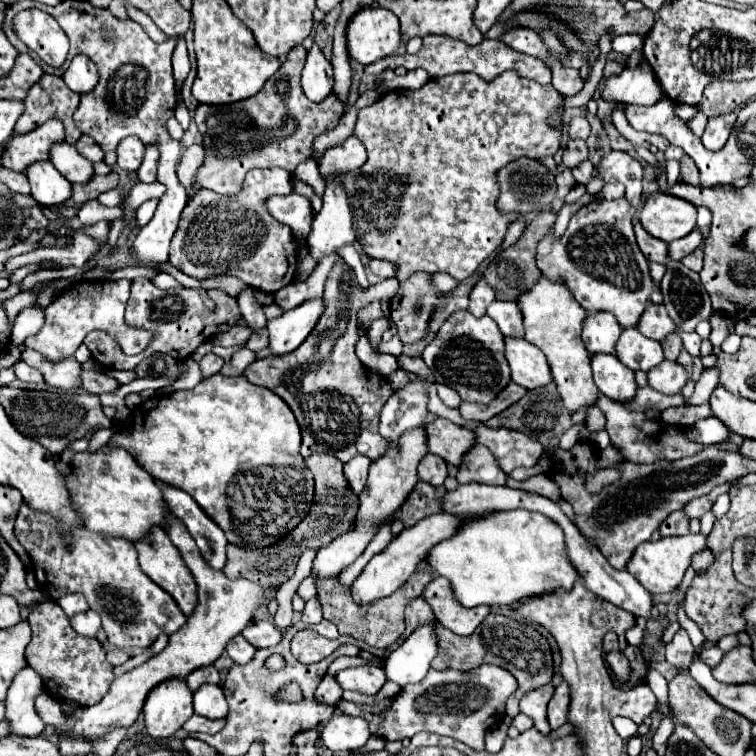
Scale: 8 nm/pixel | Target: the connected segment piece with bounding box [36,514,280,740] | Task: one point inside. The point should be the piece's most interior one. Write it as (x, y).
(225, 607)

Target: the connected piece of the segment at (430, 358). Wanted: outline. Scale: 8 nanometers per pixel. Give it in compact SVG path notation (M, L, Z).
M456 310L440 326L436 338L426 346L422 358L424 358L426 366L430 368L430 372L434 374L436 384L446 384L446 386L454 388L460 394L460 398L468 400L468 402L488 404L510 382L510 368L508 368L508 362L504 358L504 336L500 336L500 330L496 328L496 322L492 322L492 318L488 314L484 314L482 318L476 318L468 310Z

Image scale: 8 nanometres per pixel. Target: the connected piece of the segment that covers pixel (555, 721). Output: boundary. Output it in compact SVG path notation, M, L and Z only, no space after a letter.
M562 682L560 686L556 686L554 696L548 702L548 722L550 722L552 730L556 730L562 724L566 724L568 704L570 704L570 688L568 688L566 682Z

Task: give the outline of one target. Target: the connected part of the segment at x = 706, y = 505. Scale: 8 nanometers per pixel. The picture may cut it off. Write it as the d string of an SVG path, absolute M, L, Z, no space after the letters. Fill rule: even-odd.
M722 484L720 488L712 490L708 496L702 496L702 498L694 498L692 502L688 502L688 506L684 506L684 512L688 514L688 518L702 518L714 504L716 496L720 494L726 494L730 490L730 484Z

